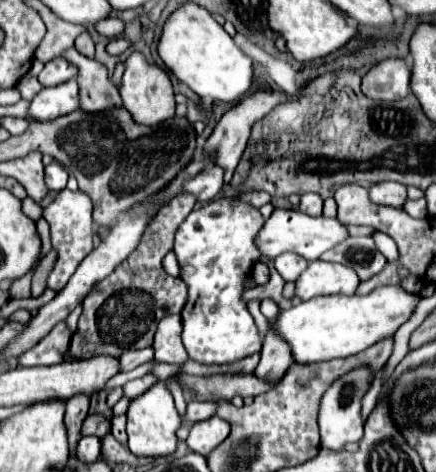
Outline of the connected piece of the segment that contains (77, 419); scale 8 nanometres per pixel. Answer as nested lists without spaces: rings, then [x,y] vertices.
[[[77,394],[67,400],[67,410],[65,410],[65,422],[67,422],[67,440],[69,440],[69,450],[71,456],[75,456],[77,442],[81,440],[81,424],[87,416],[89,410],[89,396]]]

